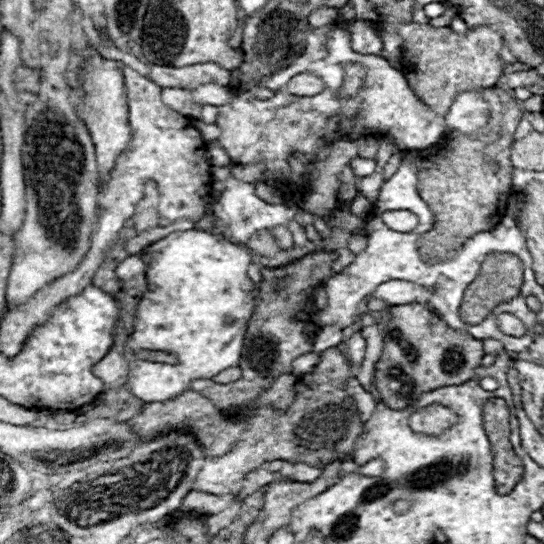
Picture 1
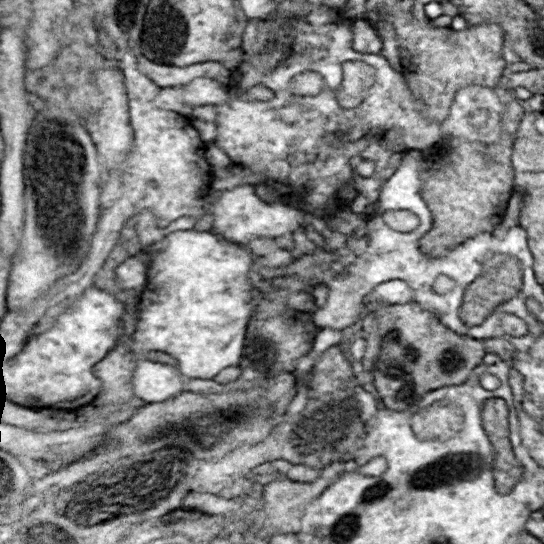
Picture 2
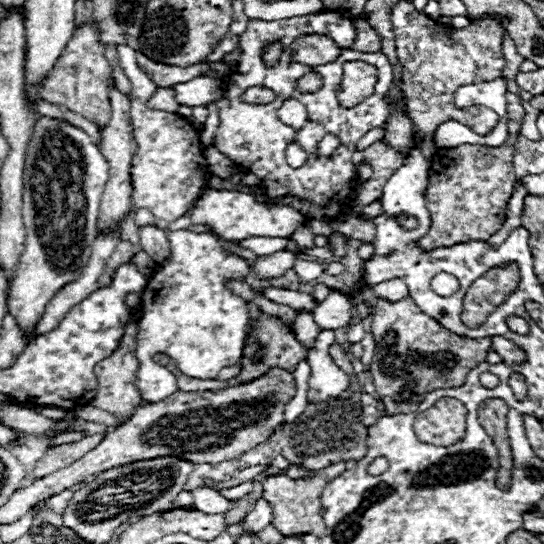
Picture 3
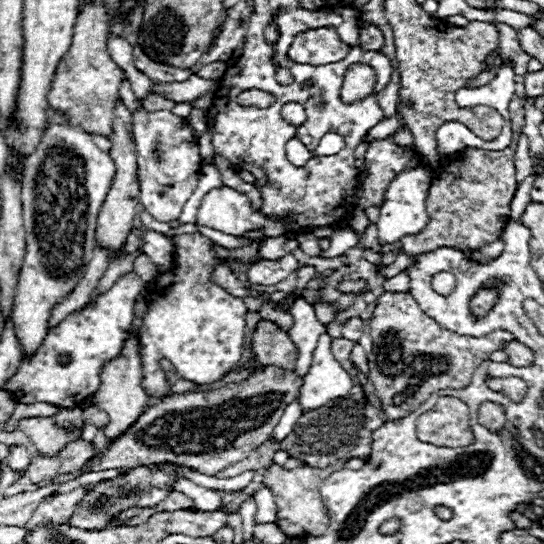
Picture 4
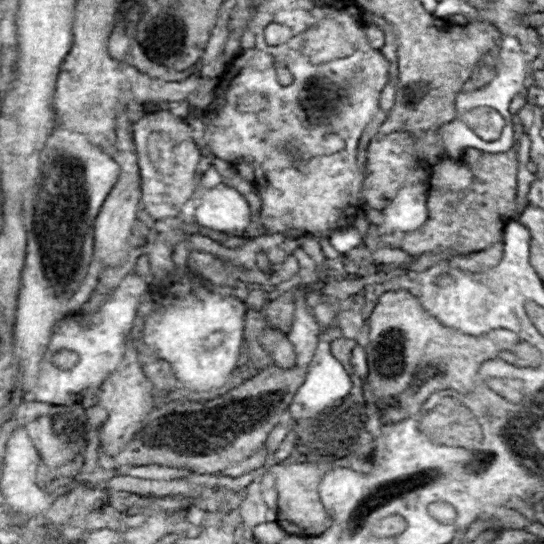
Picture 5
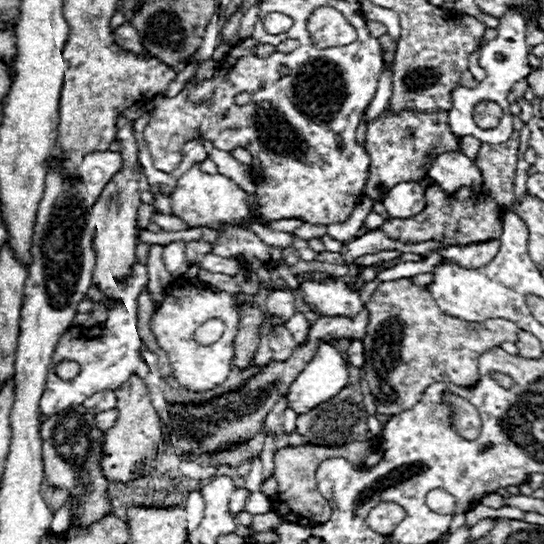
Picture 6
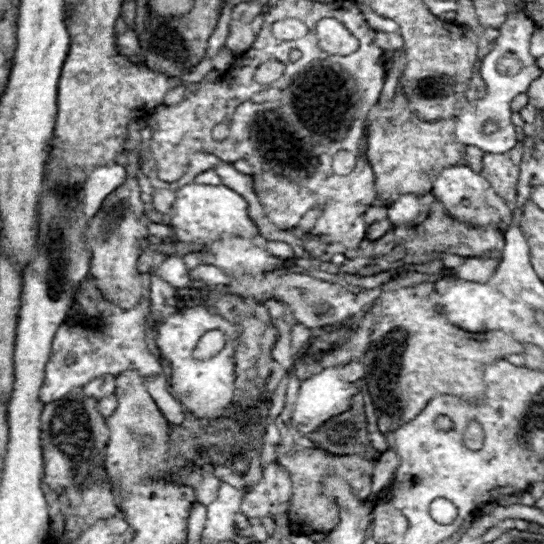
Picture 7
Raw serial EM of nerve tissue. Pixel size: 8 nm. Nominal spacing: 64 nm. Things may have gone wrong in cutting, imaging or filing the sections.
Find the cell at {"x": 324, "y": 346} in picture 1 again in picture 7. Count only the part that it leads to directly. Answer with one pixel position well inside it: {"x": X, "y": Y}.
{"x": 325, "y": 396}

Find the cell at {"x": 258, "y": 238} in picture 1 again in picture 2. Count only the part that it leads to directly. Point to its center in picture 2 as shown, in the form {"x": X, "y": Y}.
{"x": 272, "y": 258}

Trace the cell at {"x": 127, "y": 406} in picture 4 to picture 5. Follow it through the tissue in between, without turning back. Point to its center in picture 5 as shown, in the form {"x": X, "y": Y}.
{"x": 128, "y": 395}

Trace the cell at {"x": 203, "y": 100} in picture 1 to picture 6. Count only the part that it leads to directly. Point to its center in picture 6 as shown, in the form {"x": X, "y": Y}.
{"x": 96, "y": 81}

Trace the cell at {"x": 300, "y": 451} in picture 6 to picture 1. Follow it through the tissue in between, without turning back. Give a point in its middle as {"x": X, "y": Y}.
{"x": 280, "y": 501}

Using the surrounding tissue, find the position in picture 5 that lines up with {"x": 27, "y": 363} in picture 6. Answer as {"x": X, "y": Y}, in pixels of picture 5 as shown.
{"x": 25, "y": 352}

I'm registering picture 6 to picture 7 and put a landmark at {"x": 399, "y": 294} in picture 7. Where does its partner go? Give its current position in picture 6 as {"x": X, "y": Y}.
{"x": 397, "y": 283}

